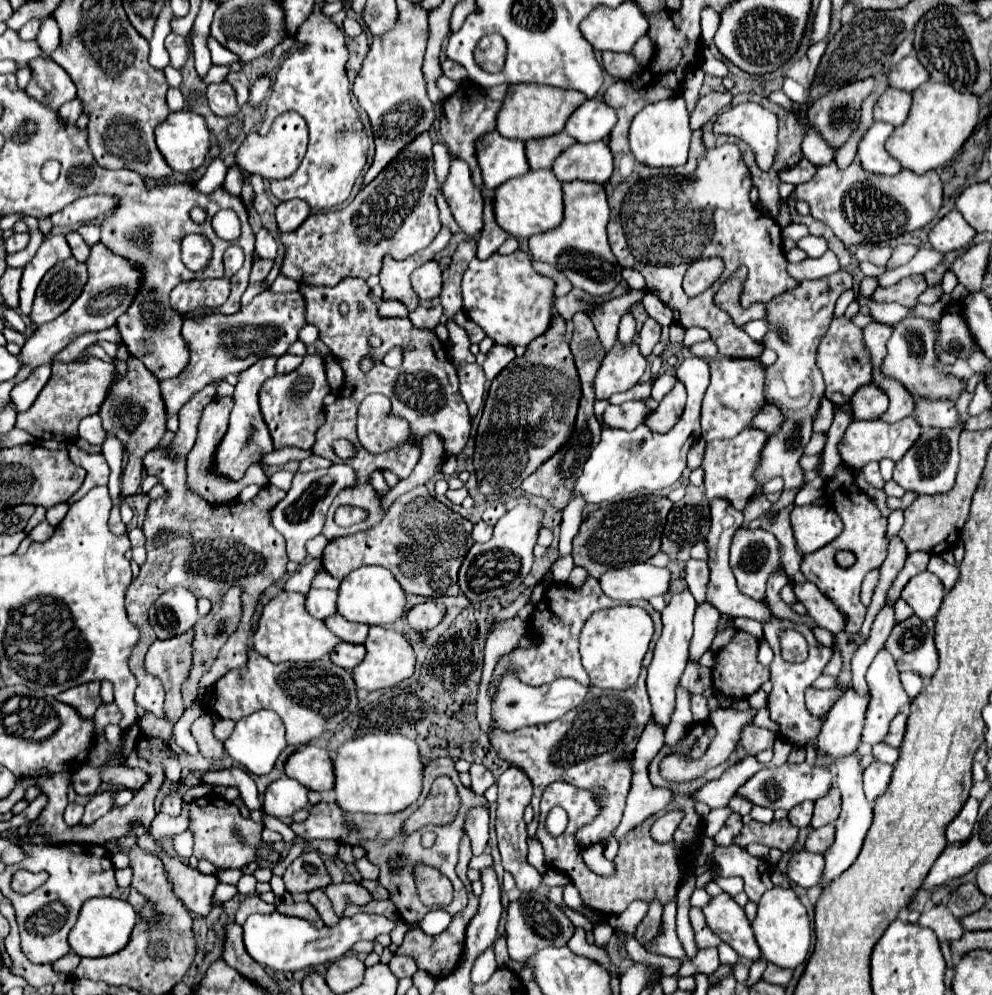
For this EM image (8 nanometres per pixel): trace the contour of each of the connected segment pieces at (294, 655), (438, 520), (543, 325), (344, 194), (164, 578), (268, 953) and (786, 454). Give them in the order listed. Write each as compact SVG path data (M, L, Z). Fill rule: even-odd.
M280 592L272 598L260 616L258 630L254 632L254 650L266 656L270 662L312 662L328 656L340 640L326 628L322 620L316 620L304 608L306 594L300 592Z
M416 486L390 506L388 514L374 528L328 542L322 566L342 580L362 564L376 564L388 568L408 594L432 598L456 596L460 592L458 568L472 544L472 522L432 498L426 486Z
M516 250L510 256L496 252L486 260L474 258L462 280L466 316L474 320L496 344L528 346L536 336L546 332L554 306L552 292L554 282L540 276L532 268L530 256L522 250Z
M316 4L308 20L296 30L296 40L300 40L304 46L282 62L272 84L260 134L266 134L272 122L288 110L298 112L306 120L310 142L300 168L290 178L272 182L270 190L280 202L300 198L306 200L314 210L328 210L344 204L344 200L350 196L350 190L354 188L354 182L366 164L368 138L350 100L350 82L344 68L348 60L344 32L320 10L322 6Z
M208 384L208 388L204 388L204 390L200 390L200 392L196 392L196 396L192 396L192 400L188 400L188 404L184 404L184 408L180 408L180 428L178 428L178 432L176 432L176 436L174 436L174 440L168 444L168 446L164 446L164 448L156 448L156 450L148 450L146 452L146 456L144 456L144 468L146 468L146 472L148 474L154 474L154 476L158 476L160 478L160 484L166 488L166 496L162 496L162 498L158 498L158 500L150 500L150 504L148 504L148 510L146 510L146 518L144 518L144 526L142 526L142 530L144 530L144 536L146 536L146 562L144 562L144 566L140 566L140 574L130 582L130 586L128 586L128 590L126 590L126 610L128 610L128 616L130 616L130 620L140 628L140 640L138 640L138 644L136 644L136 648L134 648L134 652L132 652L132 658L130 658L130 662L128 662L128 666L130 666L130 670L132 670L132 674L138 678L138 688L136 688L136 696L134 696L134 700L136 700L136 704L138 706L162 706L164 704L164 688L162 688L162 684L160 684L160 680L158 678L154 678L154 676L150 676L148 672L146 672L146 668L144 668L144 656L146 656L146 652L148 652L148 648L150 648L150 644L156 640L156 634L150 630L150 626L148 626L148 608L154 604L154 600L162 594L162 592L166 592L166 590L170 590L170 588L174 588L174 586L178 586L178 584L182 584L184 588L188 588L188 590L192 590L194 594L196 594L196 598L202 598L202 596L206 596L206 598L210 598L212 602L218 602L224 594L226 594L226 590L230 588L230 586L234 586L234 584L238 584L238 586L242 586L244 588L244 616L242 616L242 622L240 622L240 626L238 626L238 632L234 632L230 638L228 638L228 642L222 646L222 650L220 650L220 654L218 654L218 658L216 658L216 662L214 662L214 666L212 666L212 670L208 672L208 674L204 674L204 678L200 678L200 684L206 684L206 688L208 686L212 686L220 676L224 676L228 670L234 670L234 668L240 668L240 666L244 666L248 660L248 636L250 636L250 632L252 632L252 616L254 616L254 612L256 612L256 606L258 606L258 602L260 602L260 596L264 594L264 590L268 588L268 586L272 586L278 578L282 578L284 574L286 574L286 562L288 562L288 556L286 556L286 542L284 542L284 538L276 532L276 528L272 528L272 522L270 522L270 516L268 516L268 510L272 510L276 504L278 504L278 500L282 500L284 498L284 492L280 490L280 488L276 488L276 486L272 486L272 484L268 484L268 486L264 486L262 490L260 490L260 494L252 500L252 502L246 502L246 504L240 504L240 502L230 502L230 504L210 504L210 502L206 502L202 496L196 496L190 488L188 488L188 482L186 482L186 454L192 450L192 446L194 446L194 440L196 440L196 430L198 430L198 422L200 422L200 416L202 416L202 410L204 410L204 406L214 398L214 394L216 394L216 390L218 390L218 384Z
M272 912L268 916L264 914L252 914L246 924L244 924L244 944L248 954L264 967L271 968L275 971L298 972L298 970L308 970L308 968L316 968L320 964L326 962L334 962L338 958L342 958L346 952L352 950L352 946L358 940L376 940L376 936L380 934L390 934L396 928L396 920L388 920L384 916L376 916L376 914L366 914L366 912L358 912L352 918L342 918L336 926L324 926L320 930L316 930L308 920L302 918L290 918L284 916L280 912Z
M838 270L836 274L832 274L830 278L818 278L818 280L802 280L796 288L790 288L788 292L782 292L780 296L774 296L772 300L766 302L766 320L768 320L768 336L764 336L762 344L766 348L772 348L778 354L778 360L768 366L768 374L766 374L766 400L776 404L782 412L786 412L786 422L782 426L780 432L772 434L764 452L762 452L762 462L760 468L756 470L756 478L760 482L756 494L762 492L762 484L774 476L790 476L790 488L800 488L804 482L804 474L798 466L798 460L804 454L804 446L810 440L812 434L812 422L816 418L818 406L820 406L820 398L824 396L824 380L820 376L820 370L816 368L816 352L818 352L818 344L824 336L824 332L828 330L832 318L834 318L834 306L838 296L846 290L852 288L852 276L846 270Z

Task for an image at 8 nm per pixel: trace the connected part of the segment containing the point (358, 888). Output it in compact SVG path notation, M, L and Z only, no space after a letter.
M358 882L330 884L330 886L326 888L326 892L328 892L328 898L330 898L332 906L334 906L334 912L336 912L340 918L344 916L344 910L346 910L348 904L366 906L366 904L372 900L370 892L368 892L362 884L358 884Z

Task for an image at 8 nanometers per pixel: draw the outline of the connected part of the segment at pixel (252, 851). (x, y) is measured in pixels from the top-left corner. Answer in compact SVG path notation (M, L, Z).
M208 794L204 798L192 800L188 804L190 810L190 824L188 830L194 834L194 856L200 860L210 860L218 868L244 868L246 864L261 857L275 865L279 861L279 854L272 851L266 842L262 842L263 826L250 818L244 818L234 804L228 804L218 794Z

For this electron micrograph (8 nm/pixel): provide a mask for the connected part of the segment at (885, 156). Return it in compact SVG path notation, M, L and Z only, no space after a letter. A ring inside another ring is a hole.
M874 122L870 130L858 144L858 158L864 170L876 174L898 174L902 170L900 162L896 162L884 148L888 136L894 132L894 126L884 122Z

